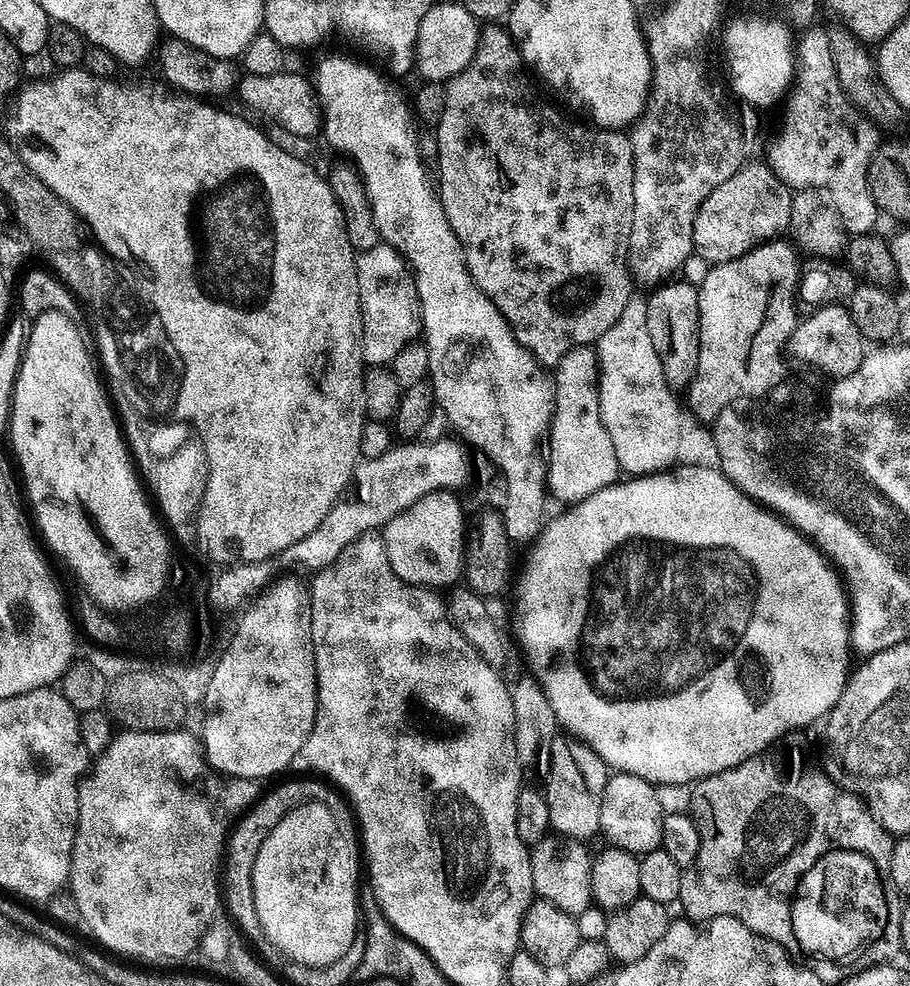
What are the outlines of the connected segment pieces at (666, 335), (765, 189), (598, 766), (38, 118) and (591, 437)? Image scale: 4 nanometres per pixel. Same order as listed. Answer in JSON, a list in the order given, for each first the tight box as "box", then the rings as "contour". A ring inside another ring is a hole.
[{"box":[646,279,700,390],"contour":[[[677,279],[675,282],[663,283],[655,289],[653,296],[647,297],[646,326],[650,330],[650,338],[654,341],[654,350],[658,350],[658,358],[662,362],[662,374],[666,374],[666,382],[674,390],[687,389],[692,383],[692,376],[698,366],[698,342],[700,327],[698,326],[698,294],[699,287],[695,283]]]},{"box":[692,163,793,266],"contour":[[[745,163],[733,176],[726,178],[722,186],[714,189],[706,202],[702,202],[694,218],[692,247],[695,255],[701,256],[708,266],[730,262],[742,258],[742,254],[759,244],[767,244],[787,233],[793,195],[793,189],[783,184],[767,163]]]},{"box":[542,738,610,842],"contour":[[[569,738],[566,750],[549,751],[546,775],[542,793],[549,806],[551,831],[568,842],[588,842],[600,832],[602,794],[610,775],[608,765],[593,748]]]},{"box":[6,66,366,566],"contour":[[[77,66],[77,67],[74,67],[74,68],[66,68],[66,69],[63,69],[63,70],[60,70],[60,71],[57,71],[57,72],[56,72],[56,73],[55,73],[55,74],[51,74],[51,75],[49,75],[49,76],[46,76],[46,77],[43,77],[43,78],[36,78],[36,79],[33,79],[33,80],[32,80],[32,81],[31,81],[31,82],[28,82],[28,83],[25,83],[25,84],[24,84],[24,85],[23,85],[23,87],[21,87],[21,88],[20,88],[20,89],[19,89],[19,91],[17,91],[17,92],[16,92],[16,93],[15,93],[15,96],[14,96],[14,99],[16,99],[16,105],[14,105],[14,106],[13,106],[13,108],[12,108],[12,117],[10,117],[10,118],[9,118],[9,120],[8,120],[8,133],[6,133],[6,139],[7,139],[7,141],[8,141],[8,143],[9,143],[9,144],[11,144],[11,145],[12,145],[12,147],[13,147],[13,148],[15,148],[15,149],[16,149],[16,152],[17,152],[17,153],[18,153],[18,154],[19,154],[19,155],[20,155],[20,157],[21,157],[21,158],[22,158],[22,162],[23,162],[23,163],[24,163],[24,164],[25,164],[25,166],[26,166],[26,167],[28,167],[28,169],[30,169],[30,171],[31,171],[31,172],[33,172],[33,173],[34,173],[34,175],[35,175],[35,176],[36,176],[36,177],[37,177],[37,178],[39,178],[39,179],[40,179],[40,181],[42,181],[42,183],[44,183],[44,184],[45,184],[45,186],[46,186],[46,187],[47,187],[47,188],[48,188],[48,189],[50,189],[50,191],[51,191],[51,192],[53,192],[53,193],[54,193],[54,194],[55,194],[55,195],[56,195],[56,196],[57,196],[57,197],[58,197],[58,198],[62,198],[62,202],[66,202],[66,203],[67,203],[67,204],[68,204],[68,205],[69,205],[69,206],[70,206],[70,207],[72,207],[72,211],[73,211],[73,212],[75,212],[75,213],[76,213],[76,215],[77,215],[77,217],[79,217],[79,219],[80,219],[80,220],[81,220],[81,221],[83,221],[83,223],[84,223],[84,224],[85,224],[85,225],[86,225],[86,228],[87,228],[87,224],[86,224],[86,223],[88,223],[88,228],[89,228],[89,230],[90,230],[90,231],[92,231],[92,232],[93,232],[93,234],[94,234],[94,235],[96,235],[96,240],[97,240],[97,242],[98,242],[98,243],[100,243],[100,244],[101,244],[101,246],[102,246],[102,247],[104,247],[104,248],[105,248],[105,250],[106,250],[106,252],[105,252],[105,253],[107,253],[107,255],[108,255],[108,256],[109,256],[109,257],[111,257],[111,256],[120,256],[120,264],[124,264],[124,272],[112,272],[112,276],[116,276],[116,280],[112,280],[112,284],[108,284],[108,288],[112,288],[112,292],[108,292],[108,296],[120,296],[120,300],[112,300],[112,304],[108,304],[108,308],[104,308],[104,312],[100,312],[100,313],[99,313],[99,314],[98,314],[98,315],[96,315],[96,317],[95,317],[95,318],[94,318],[94,324],[96,324],[96,330],[94,330],[94,340],[104,340],[104,353],[102,353],[102,355],[101,355],[101,356],[99,356],[99,359],[100,359],[100,360],[101,360],[101,361],[102,361],[102,368],[103,368],[103,364],[104,364],[104,368],[105,368],[105,370],[106,370],[106,371],[108,371],[108,372],[109,372],[109,374],[110,374],[110,375],[112,375],[112,381],[111,381],[111,383],[112,383],[112,384],[113,384],[113,385],[115,385],[115,386],[123,386],[123,387],[124,387],[124,392],[129,392],[129,394],[131,394],[131,396],[132,396],[132,400],[133,400],[133,402],[134,402],[134,406],[139,406],[139,407],[140,407],[140,408],[144,408],[144,418],[155,418],[155,417],[156,417],[156,416],[158,416],[158,415],[162,415],[162,416],[163,416],[163,417],[165,417],[165,416],[171,416],[171,417],[177,417],[177,418],[191,418],[191,419],[192,419],[192,420],[193,420],[193,421],[194,421],[194,423],[195,423],[195,425],[196,425],[196,426],[198,426],[198,431],[200,431],[200,432],[201,432],[201,433],[203,433],[203,438],[204,438],[204,441],[205,441],[205,442],[206,442],[206,450],[210,450],[210,454],[211,454],[211,456],[212,456],[212,484],[208,484],[208,500],[204,500],[204,517],[202,517],[202,519],[200,519],[200,536],[204,536],[204,544],[209,544],[209,546],[211,546],[211,548],[212,548],[212,552],[213,552],[213,554],[215,554],[215,555],[216,555],[216,559],[215,559],[215,563],[216,563],[216,564],[217,564],[217,565],[219,565],[219,564],[220,564],[220,566],[228,566],[228,565],[231,565],[231,564],[232,564],[232,563],[233,563],[233,561],[236,561],[236,562],[240,562],[240,561],[243,561],[243,563],[245,563],[245,564],[249,564],[249,563],[250,563],[250,562],[258,562],[258,561],[259,561],[259,560],[269,560],[269,559],[270,559],[270,558],[271,558],[271,556],[277,556],[277,555],[278,555],[278,554],[279,554],[279,553],[280,553],[280,552],[281,552],[281,551],[282,551],[282,550],[286,550],[286,549],[287,549],[287,548],[289,548],[289,547],[290,547],[290,546],[294,546],[294,545],[295,545],[295,544],[297,544],[297,543],[298,543],[298,542],[302,542],[302,538],[306,538],[306,534],[310,534],[310,530],[314,530],[314,529],[315,529],[315,528],[316,528],[316,527],[318,527],[318,522],[322,522],[322,518],[326,518],[326,514],[327,514],[327,513],[328,513],[328,511],[329,511],[329,510],[330,510],[330,506],[334,506],[334,505],[335,505],[335,504],[336,504],[336,501],[337,501],[337,500],[339,500],[339,499],[340,499],[340,497],[341,497],[341,496],[343,496],[343,495],[344,495],[344,493],[345,493],[345,491],[346,491],[346,489],[347,489],[347,488],[348,488],[348,487],[349,487],[349,485],[351,485],[351,483],[352,483],[352,471],[354,471],[354,470],[355,470],[355,468],[356,468],[356,465],[357,465],[357,463],[358,463],[358,461],[359,461],[359,460],[360,460],[360,459],[361,459],[361,455],[360,455],[360,448],[359,448],[359,440],[360,440],[360,439],[361,439],[361,438],[362,438],[362,430],[363,430],[363,426],[364,426],[364,423],[365,423],[365,421],[366,421],[366,409],[365,409],[365,407],[364,407],[364,374],[365,374],[365,371],[366,371],[366,365],[365,365],[365,362],[364,362],[364,355],[363,355],[363,354],[362,354],[362,346],[361,346],[361,345],[360,345],[360,340],[361,340],[361,338],[362,338],[362,330],[363,330],[363,329],[364,329],[364,327],[363,327],[363,326],[362,326],[362,314],[361,314],[361,313],[360,313],[360,291],[359,291],[359,290],[358,290],[358,274],[357,274],[357,273],[356,273],[356,261],[355,261],[355,259],[354,259],[354,251],[353,251],[353,249],[352,249],[352,246],[351,246],[351,244],[350,244],[350,240],[349,240],[349,238],[348,238],[348,237],[347,237],[347,232],[346,232],[346,226],[345,226],[345,225],[344,225],[344,218],[343,218],[343,211],[342,211],[342,210],[341,210],[341,208],[340,208],[340,206],[339,206],[339,203],[338,203],[338,201],[337,201],[337,200],[336,200],[336,198],[335,198],[335,195],[334,195],[334,193],[332,193],[332,190],[331,190],[331,186],[330,186],[330,184],[329,184],[329,183],[328,183],[328,181],[327,181],[327,179],[325,179],[325,177],[324,177],[324,176],[323,176],[323,175],[321,175],[321,177],[320,177],[320,176],[319,176],[319,174],[318,174],[318,173],[316,173],[316,172],[315,172],[315,170],[314,170],[314,169],[312,169],[312,168],[311,168],[311,167],[312,167],[312,166],[313,166],[313,165],[312,165],[312,164],[311,164],[311,163],[309,163],[309,161],[306,161],[306,160],[300,160],[300,159],[299,159],[299,158],[297,158],[297,157],[292,157],[292,156],[291,156],[291,155],[290,155],[290,153],[287,153],[287,152],[286,152],[286,151],[285,151],[285,150],[280,150],[280,149],[279,149],[279,148],[278,148],[278,146],[274,146],[274,144],[273,144],[273,142],[270,142],[270,140],[269,140],[269,139],[268,139],[268,137],[266,137],[266,135],[265,135],[265,133],[264,133],[264,132],[263,132],[263,131],[261,131],[261,129],[260,129],[260,128],[259,128],[259,130],[258,130],[258,129],[256,129],[256,128],[255,128],[255,126],[256,126],[256,124],[255,124],[255,123],[253,123],[253,121],[251,121],[251,120],[244,120],[244,119],[243,119],[243,117],[242,117],[242,116],[241,116],[241,115],[240,115],[240,114],[237,114],[237,113],[236,113],[236,112],[235,112],[235,114],[234,114],[234,113],[232,113],[232,112],[223,112],[223,110],[222,110],[222,109],[220,109],[220,108],[215,108],[215,106],[214,106],[214,105],[212,105],[212,104],[215,104],[215,103],[212,103],[212,102],[205,102],[205,101],[204,101],[204,100],[203,100],[203,99],[200,99],[200,98],[197,98],[197,97],[194,97],[194,96],[189,96],[189,95],[187,95],[187,94],[181,94],[181,93],[179,93],[179,92],[177,92],[177,91],[175,91],[175,90],[173,90],[173,89],[172,89],[172,88],[171,88],[171,87],[169,87],[169,85],[167,85],[167,84],[165,84],[165,83],[163,83],[163,82],[157,82],[157,84],[151,84],[151,82],[150,82],[150,81],[148,81],[148,80],[136,80],[136,81],[134,81],[134,82],[133,82],[133,84],[123,84],[123,82],[122,82],[122,81],[120,81],[120,78],[113,78],[113,79],[111,79],[111,80],[107,80],[107,79],[106,79],[106,78],[98,78],[98,77],[97,77],[97,76],[95,76],[95,75],[94,75],[94,74],[90,74],[90,73],[89,73],[89,72],[88,72],[88,71],[86,71],[86,70],[85,70],[85,69],[84,69],[84,67],[82,67],[82,66]],[[260,256],[276,256],[276,272],[260,272]]]},{"box":[546,347,621,506],"contour":[[[595,347],[572,348],[554,368],[554,387],[556,390],[556,410],[552,414],[552,427],[546,437],[546,488],[565,505],[571,506],[578,500],[584,500],[598,490],[608,488],[621,479],[621,457],[616,454],[616,447],[602,426],[602,414],[598,394],[600,393],[600,363],[596,360]]]}]

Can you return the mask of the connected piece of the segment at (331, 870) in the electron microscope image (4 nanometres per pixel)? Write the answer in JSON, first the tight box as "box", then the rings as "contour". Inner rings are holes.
{"box":[253,804,362,968],"contour":[[[303,804],[290,810],[290,814],[270,830],[266,842],[262,842],[262,850],[258,850],[253,866],[255,909],[263,939],[272,943],[286,959],[292,960],[293,965],[321,968],[330,962],[338,962],[338,958],[346,954],[350,942],[354,942],[358,930],[356,883],[362,880],[362,868],[356,865],[352,847],[334,826],[330,810],[326,810],[324,804]]]}

